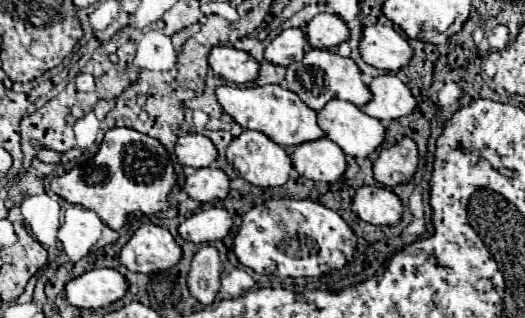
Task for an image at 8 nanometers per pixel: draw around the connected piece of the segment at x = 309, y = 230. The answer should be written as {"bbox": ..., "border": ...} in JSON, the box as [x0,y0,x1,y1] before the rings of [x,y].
{"bbox":[234,198,356,278],"border":[[[280,198],[254,206],[248,214],[242,216],[242,226],[234,238],[234,254],[244,266],[252,268],[258,274],[276,274],[280,278],[286,276],[318,278],[332,270],[342,270],[350,260],[354,260],[354,252],[356,252],[356,234],[346,224],[346,220],[338,212],[312,200]]]}

